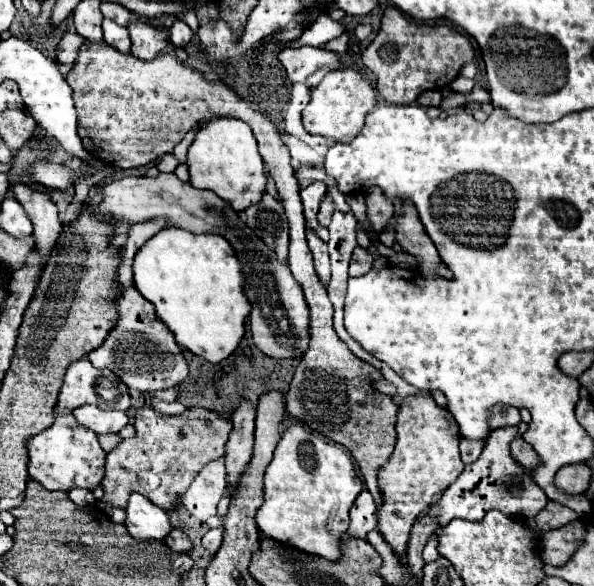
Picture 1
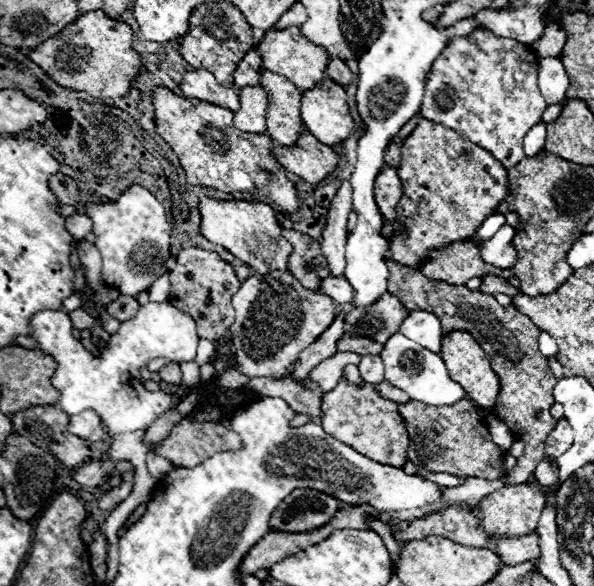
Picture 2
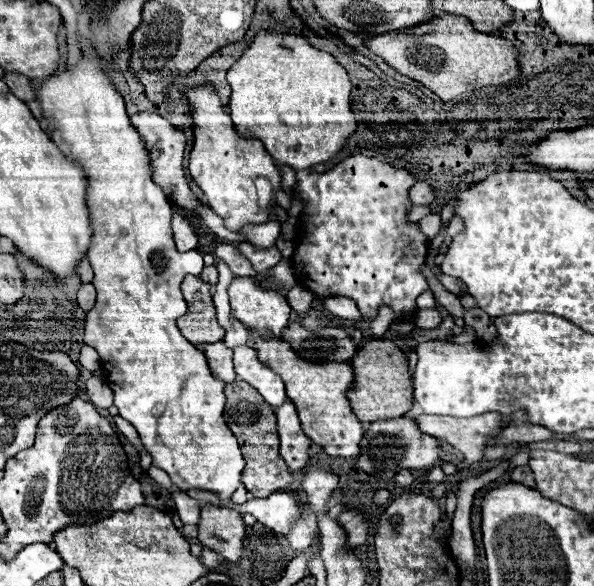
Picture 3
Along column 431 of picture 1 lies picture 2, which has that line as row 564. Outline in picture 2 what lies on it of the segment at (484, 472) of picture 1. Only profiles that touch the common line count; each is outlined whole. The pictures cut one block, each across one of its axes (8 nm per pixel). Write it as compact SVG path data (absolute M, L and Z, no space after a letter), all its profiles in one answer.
M530 534L530 536L520 536L520 538L500 538L496 542L496 552L510 566L534 560L540 556L538 536Z

